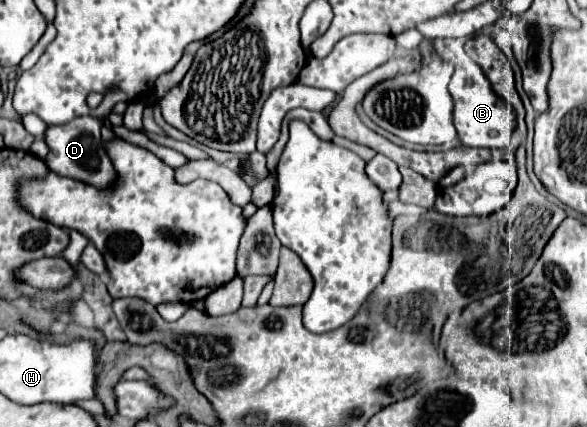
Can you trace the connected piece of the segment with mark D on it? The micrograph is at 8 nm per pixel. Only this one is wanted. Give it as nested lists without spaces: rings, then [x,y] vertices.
[[[79,116],[67,124],[47,126],[45,144],[49,148],[45,164],[57,174],[77,178],[81,182],[89,182],[91,186],[97,186],[97,188],[107,188],[115,182],[113,164],[109,162],[109,156],[105,154],[105,150],[101,148],[99,128],[91,124],[91,116]]]

